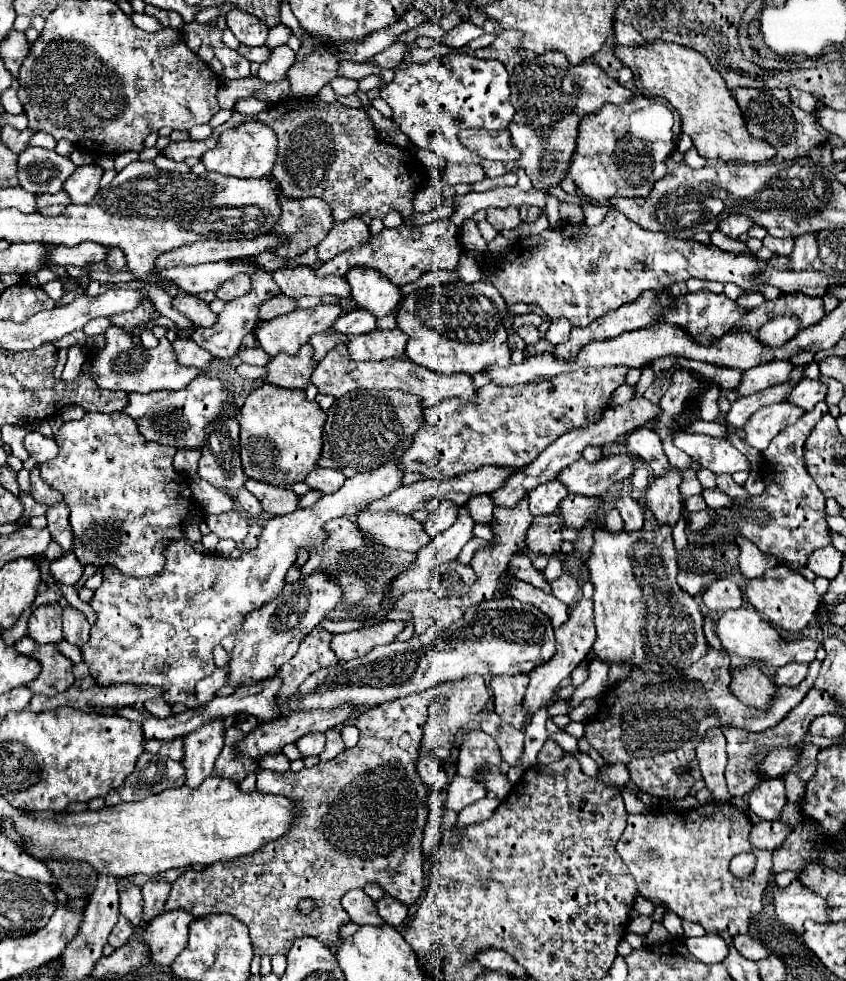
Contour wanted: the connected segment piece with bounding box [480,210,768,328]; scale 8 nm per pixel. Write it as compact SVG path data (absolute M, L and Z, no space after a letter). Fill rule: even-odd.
M610 210L602 224L598 226L588 226L588 224L572 224L572 222L562 222L558 226L548 226L548 230L536 234L536 236L526 236L524 240L518 240L512 244L512 248L502 256L502 258L492 258L484 260L480 264L482 276L480 282L488 282L496 286L500 296L508 306L518 304L518 302L528 302L528 304L538 304L550 318L568 318L572 326L588 326L596 318L618 310L622 304L634 302L642 292L664 292L676 282L686 282L690 278L706 280L706 282L732 282L744 288L746 292L758 290L766 280L762 274L766 272L766 262L762 262L758 256L748 254L732 254L724 252L712 244L702 244L696 240L682 240L682 238L670 238L662 232L650 232L640 228L638 224L630 222L624 214L618 210Z

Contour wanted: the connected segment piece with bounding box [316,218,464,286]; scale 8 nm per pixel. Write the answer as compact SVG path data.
M440 218L434 220L426 226L398 226L398 228L384 228L378 236L372 236L370 244L352 248L344 254L338 254L336 258L316 266L316 276L346 276L348 270L356 266L364 268L374 268L382 272L386 278L390 278L392 284L404 286L410 282L416 282L424 272L434 272L434 270L450 270L454 272L458 268L460 256L464 248L458 238L458 228L456 224L450 222L450 218Z

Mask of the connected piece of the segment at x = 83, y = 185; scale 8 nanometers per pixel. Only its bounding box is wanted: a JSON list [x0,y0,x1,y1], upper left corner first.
[64,166,104,204]

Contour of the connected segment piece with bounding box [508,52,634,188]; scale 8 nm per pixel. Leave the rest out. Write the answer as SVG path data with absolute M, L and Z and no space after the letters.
M560 52L524 58L510 74L510 92L516 114L522 114L518 122L508 126L512 144L522 152L516 166L526 170L532 184L548 184L548 188L558 186L568 174L580 120L600 110L606 102L624 104L634 96L632 90L610 78L596 62L586 60L574 66Z

